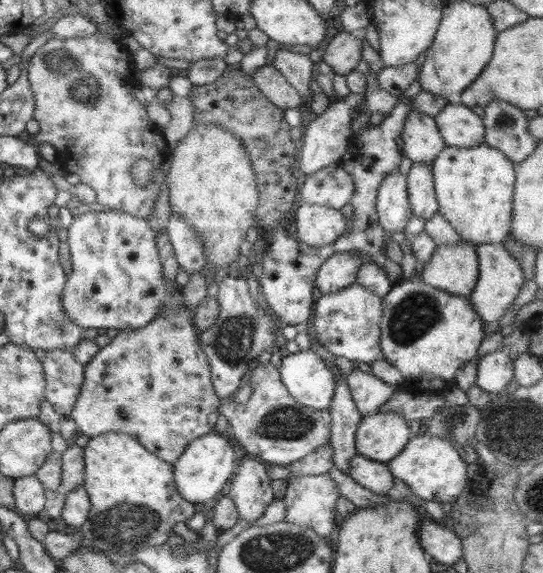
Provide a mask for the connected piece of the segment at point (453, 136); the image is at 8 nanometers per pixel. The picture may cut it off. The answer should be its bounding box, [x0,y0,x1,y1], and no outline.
[435,101,485,148]

